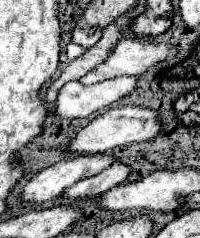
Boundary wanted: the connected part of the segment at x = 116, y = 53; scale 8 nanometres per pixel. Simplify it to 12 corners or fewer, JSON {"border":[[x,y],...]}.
{"border":[[120,39],[80,83],[140,75],[174,53],[166,43]]}

